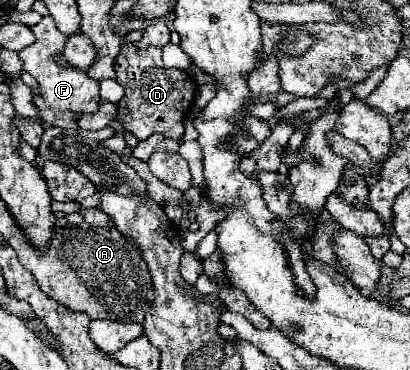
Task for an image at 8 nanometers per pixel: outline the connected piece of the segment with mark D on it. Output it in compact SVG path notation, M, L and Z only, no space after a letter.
M152 22L144 28L140 42L122 44L114 68L118 70L118 84L124 88L124 98L118 104L118 118L138 140L150 134L162 134L180 140L184 134L184 116L194 104L196 84L184 70L164 68L162 48L170 42L170 30L164 22Z

